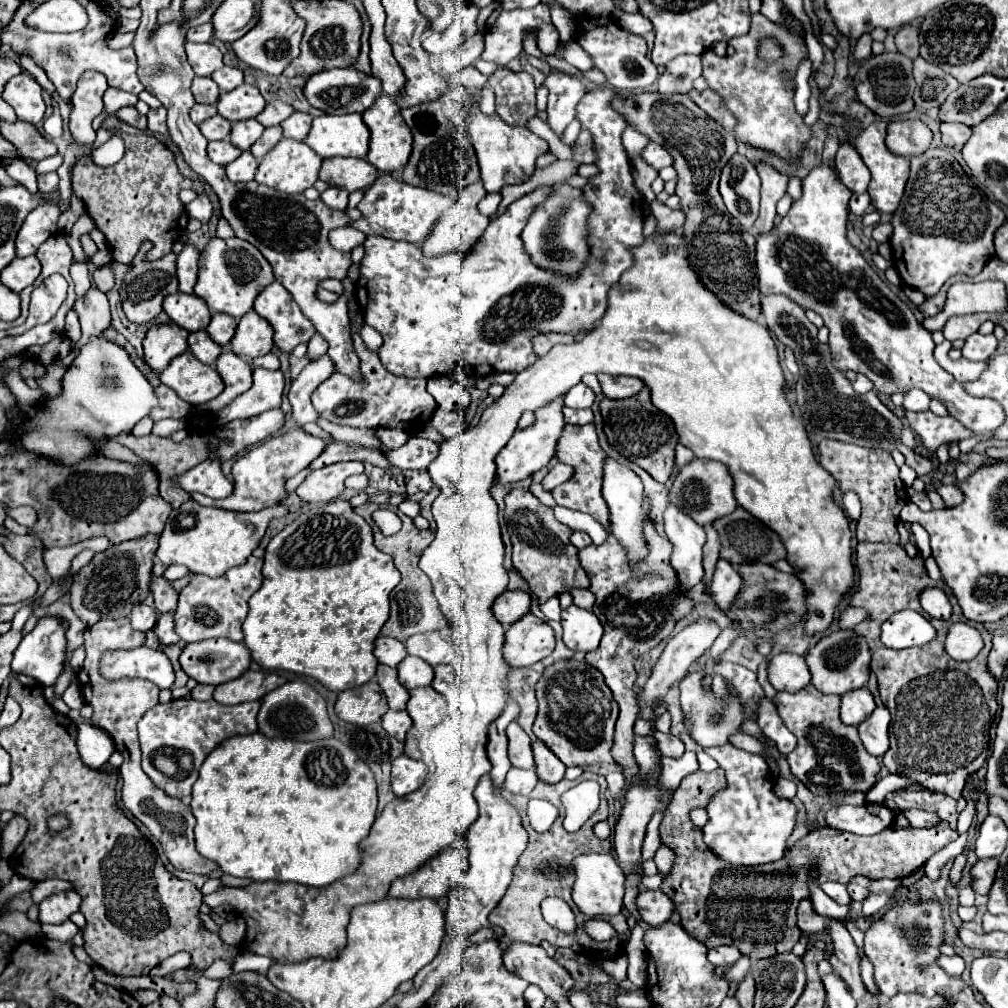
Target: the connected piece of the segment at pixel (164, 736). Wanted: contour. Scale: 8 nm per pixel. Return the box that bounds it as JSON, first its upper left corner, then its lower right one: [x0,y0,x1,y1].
[139,698,259,800]

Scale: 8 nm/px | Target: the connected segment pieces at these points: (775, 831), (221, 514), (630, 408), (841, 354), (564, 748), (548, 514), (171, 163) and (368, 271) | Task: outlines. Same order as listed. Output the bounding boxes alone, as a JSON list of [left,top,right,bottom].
[[703,744,797,866],[157,500,289,578],[599,388,677,484],[757,162,1005,446],[533,660,621,776],[505,490,589,602],[73,132,201,264],[355,86,645,378]]

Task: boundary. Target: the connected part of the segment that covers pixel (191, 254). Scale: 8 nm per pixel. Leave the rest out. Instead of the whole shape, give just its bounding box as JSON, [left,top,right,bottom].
[177,246,199,294]

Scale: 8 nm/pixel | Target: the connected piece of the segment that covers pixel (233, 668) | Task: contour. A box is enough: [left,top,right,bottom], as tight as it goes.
[179,638,251,686]

